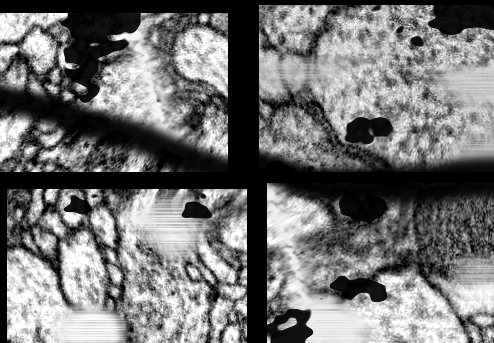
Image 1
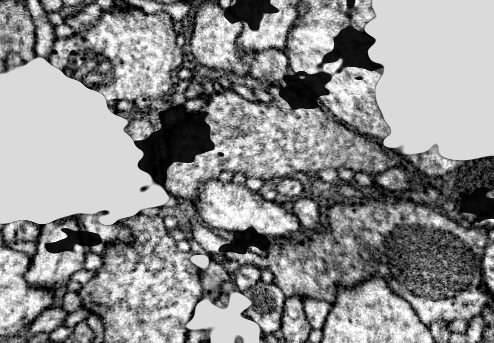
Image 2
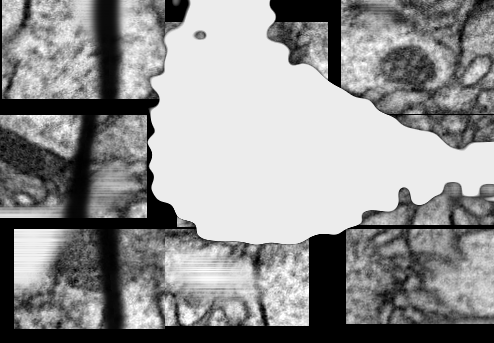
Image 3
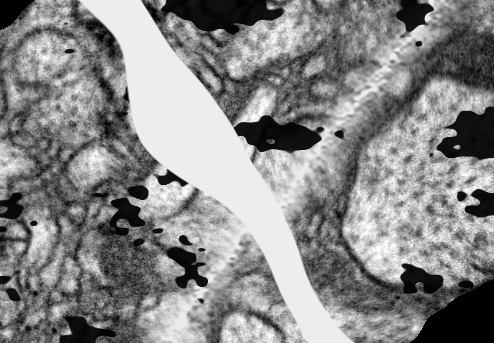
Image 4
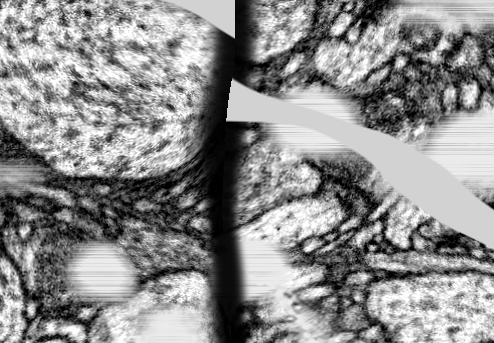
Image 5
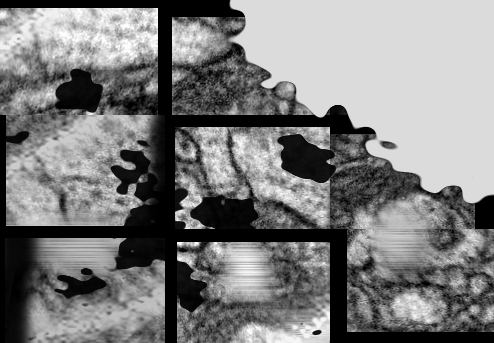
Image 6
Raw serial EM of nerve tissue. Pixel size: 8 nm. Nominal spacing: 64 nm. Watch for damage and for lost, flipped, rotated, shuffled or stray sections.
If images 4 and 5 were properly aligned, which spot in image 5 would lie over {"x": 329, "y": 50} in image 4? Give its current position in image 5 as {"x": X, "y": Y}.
{"x": 200, "y": 249}

